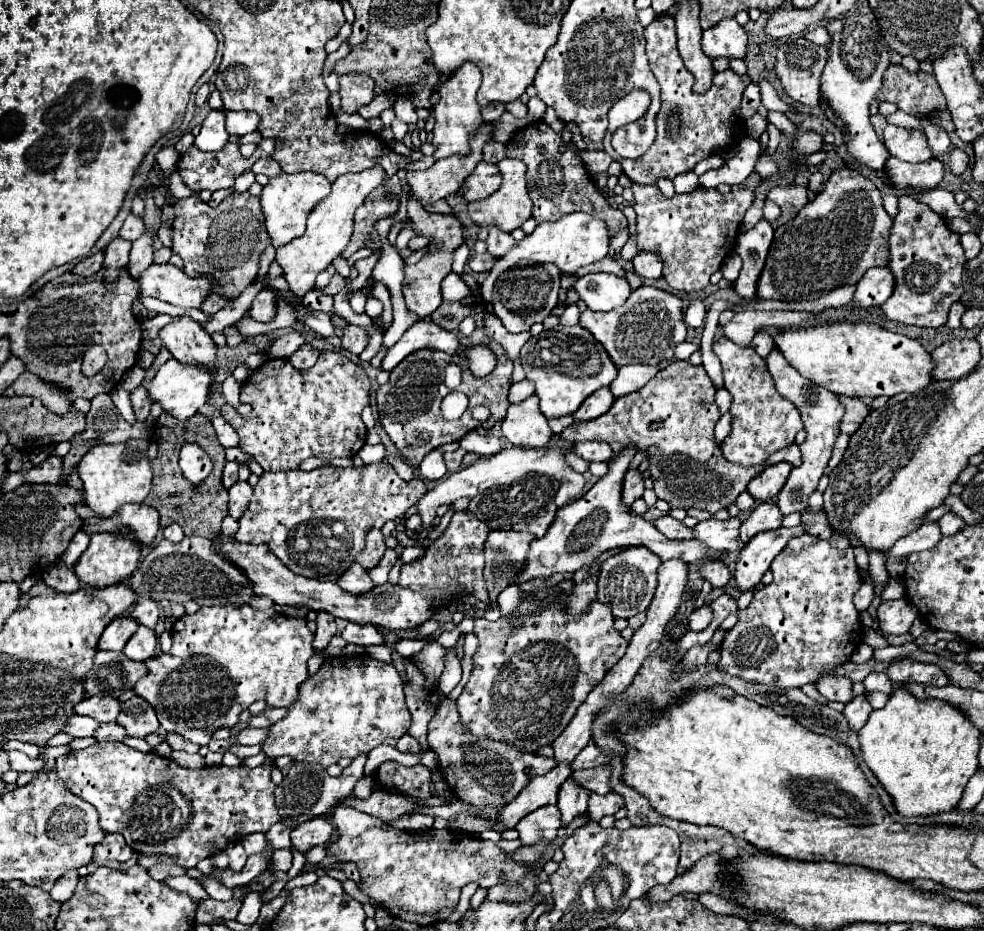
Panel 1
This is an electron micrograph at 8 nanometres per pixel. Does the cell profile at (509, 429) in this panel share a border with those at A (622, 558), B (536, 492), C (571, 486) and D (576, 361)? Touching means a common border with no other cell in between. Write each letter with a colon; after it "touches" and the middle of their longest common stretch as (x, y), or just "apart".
A: apart
B: apart
C: touches (525, 447)
D: touches (539, 406)

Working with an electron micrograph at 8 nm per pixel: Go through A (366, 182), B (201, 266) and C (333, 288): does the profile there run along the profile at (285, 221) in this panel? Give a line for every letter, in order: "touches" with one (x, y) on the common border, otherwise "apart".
A: touches (306, 219)
B: touches (265, 226)
C: apart

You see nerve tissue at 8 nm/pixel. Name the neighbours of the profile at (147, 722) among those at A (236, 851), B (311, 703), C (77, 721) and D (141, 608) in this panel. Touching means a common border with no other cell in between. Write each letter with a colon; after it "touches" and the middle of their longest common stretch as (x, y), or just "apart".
A: apart
B: apart
C: apart
D: apart

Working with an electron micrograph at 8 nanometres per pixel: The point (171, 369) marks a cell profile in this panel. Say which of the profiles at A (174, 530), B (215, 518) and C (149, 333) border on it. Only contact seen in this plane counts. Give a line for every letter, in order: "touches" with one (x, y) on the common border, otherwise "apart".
A: apart
B: touches (178, 417)
C: apart

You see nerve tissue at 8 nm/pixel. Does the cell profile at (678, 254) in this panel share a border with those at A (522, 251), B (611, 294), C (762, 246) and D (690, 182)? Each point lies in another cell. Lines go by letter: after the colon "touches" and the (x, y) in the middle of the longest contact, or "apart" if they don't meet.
A: apart
B: apart
C: touches (736, 242)
D: touches (688, 191)

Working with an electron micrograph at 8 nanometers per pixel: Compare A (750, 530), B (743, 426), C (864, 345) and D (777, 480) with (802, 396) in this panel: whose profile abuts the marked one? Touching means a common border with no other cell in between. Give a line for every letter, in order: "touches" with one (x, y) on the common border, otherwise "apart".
A: touches (779, 509)
B: touches (782, 395)
C: touches (801, 373)
D: touches (785, 481)

